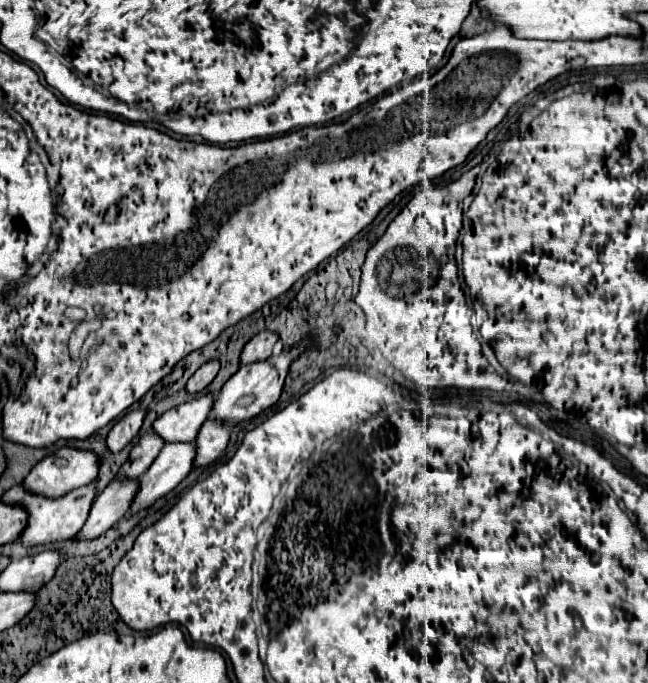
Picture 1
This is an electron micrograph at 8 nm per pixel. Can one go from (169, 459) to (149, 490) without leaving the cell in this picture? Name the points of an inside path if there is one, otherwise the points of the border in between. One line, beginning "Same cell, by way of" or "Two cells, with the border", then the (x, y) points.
Same cell, by way of (149, 482)

